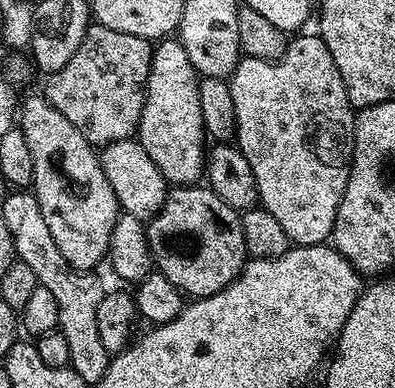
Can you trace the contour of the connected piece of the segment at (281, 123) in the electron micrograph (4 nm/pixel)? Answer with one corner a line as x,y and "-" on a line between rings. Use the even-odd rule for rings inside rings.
295,36
287,44
284,55
278,61
265,61
243,56
228,80
232,91
232,103
236,106
236,144
244,155
244,159
248,159
248,167
252,167
252,175
256,175
256,187
261,208
267,209
280,222
280,227
284,227
284,235
288,235
288,239
294,245
320,245
331,240
336,223
336,211
340,207
340,199
344,199
344,191
348,187
348,175
350,174
348,146
352,141
356,113
348,99
344,79
340,79
340,71
336,71
336,62
332,59
332,51
328,51
321,36
302,36

